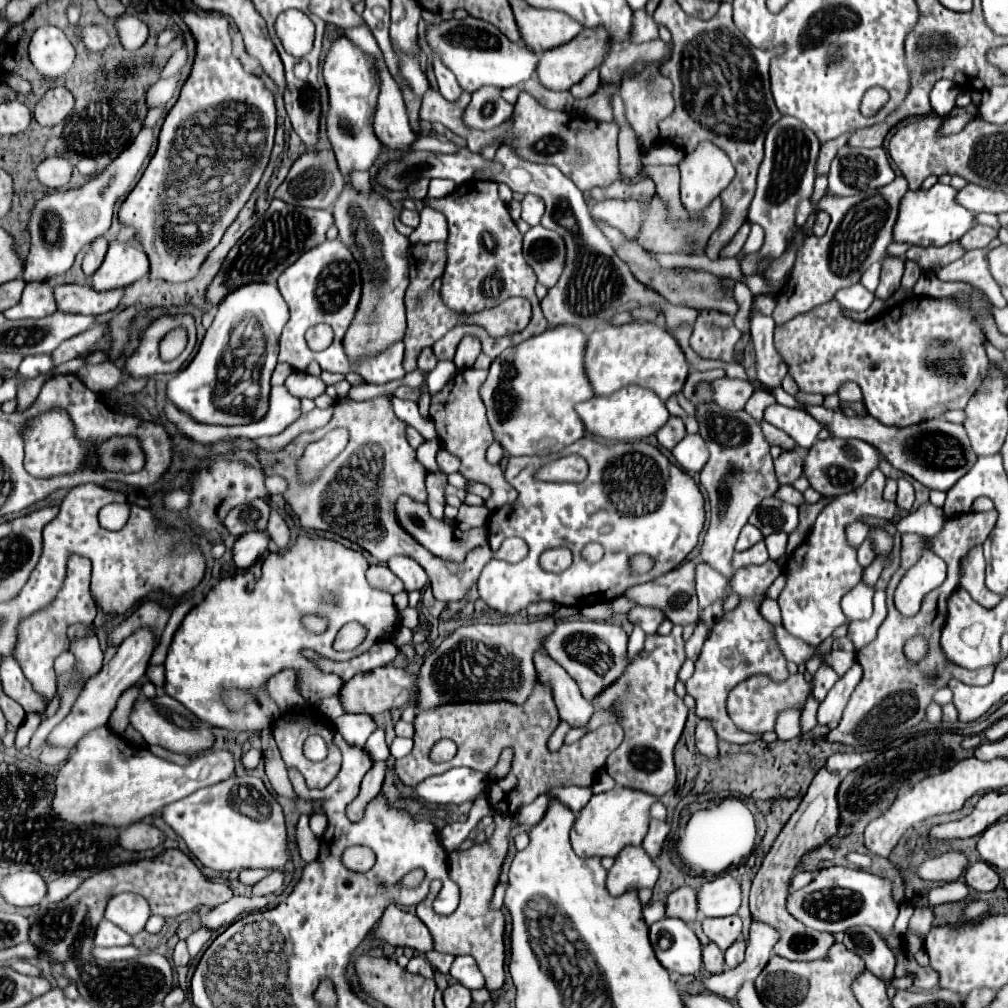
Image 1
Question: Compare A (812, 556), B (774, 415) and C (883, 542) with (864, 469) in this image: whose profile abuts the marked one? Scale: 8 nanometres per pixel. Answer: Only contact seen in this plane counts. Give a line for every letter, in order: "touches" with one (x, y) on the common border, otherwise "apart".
A: touches (857, 487)
B: touches (812, 445)
C: apart

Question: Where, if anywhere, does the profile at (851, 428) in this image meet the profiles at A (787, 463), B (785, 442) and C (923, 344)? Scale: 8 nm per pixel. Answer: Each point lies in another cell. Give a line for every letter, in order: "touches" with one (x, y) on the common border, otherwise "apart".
A: apart
B: apart
C: touches (899, 425)

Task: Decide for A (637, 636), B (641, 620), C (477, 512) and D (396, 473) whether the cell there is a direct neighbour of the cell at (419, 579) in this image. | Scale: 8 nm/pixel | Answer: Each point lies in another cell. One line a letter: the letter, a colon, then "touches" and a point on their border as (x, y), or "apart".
A: apart
B: apart
C: apart
D: touches (416, 561)

